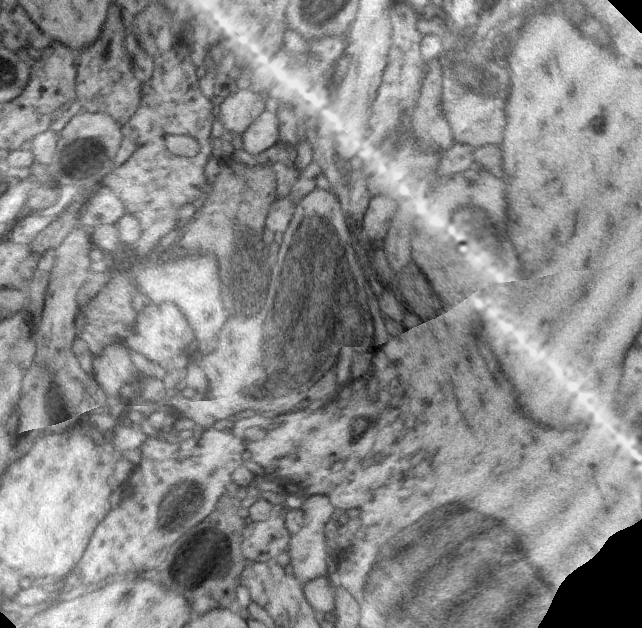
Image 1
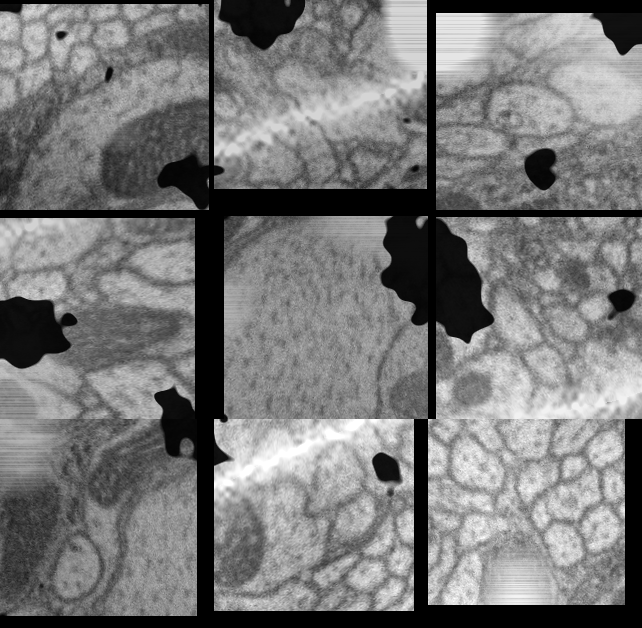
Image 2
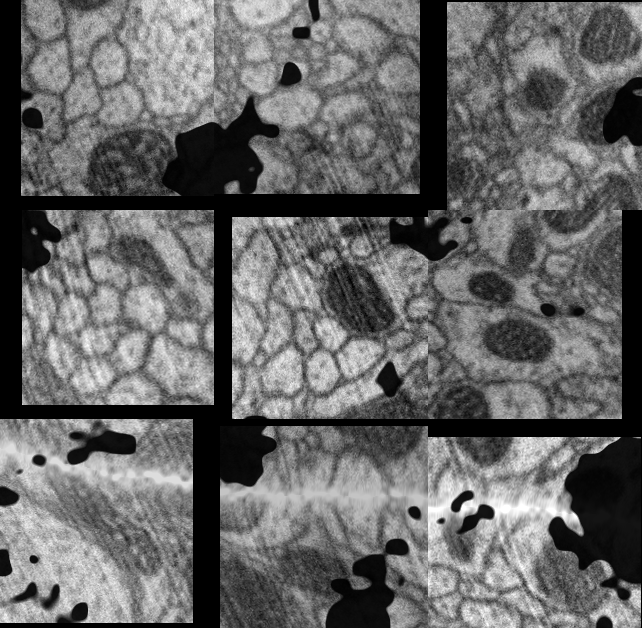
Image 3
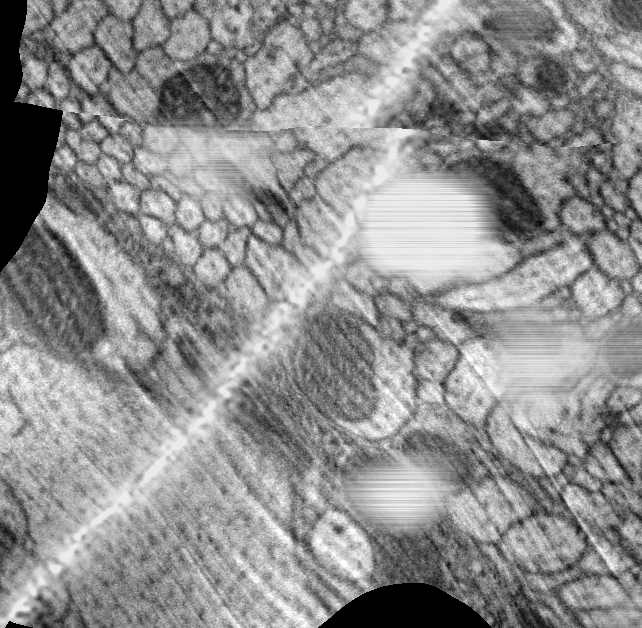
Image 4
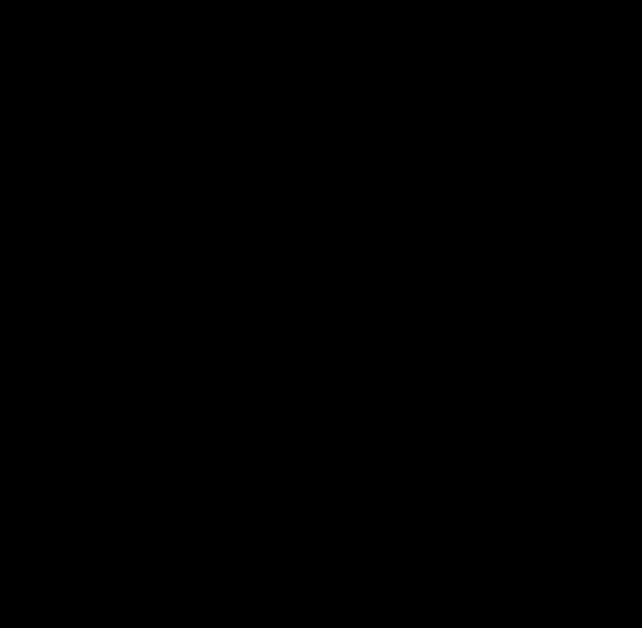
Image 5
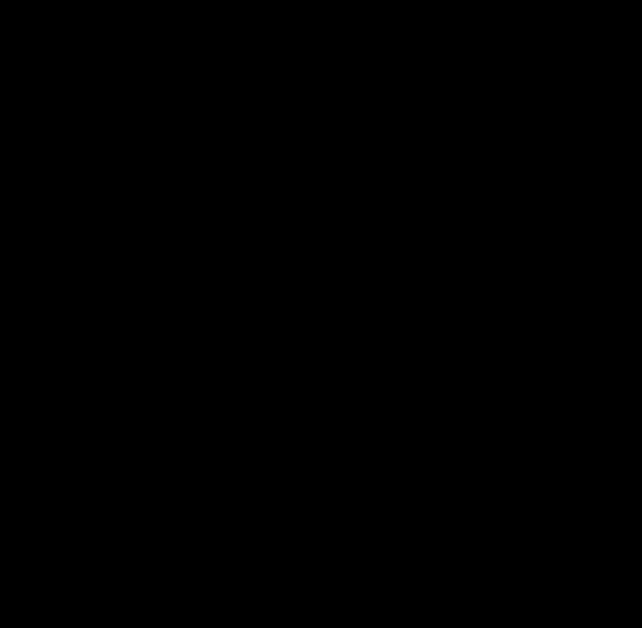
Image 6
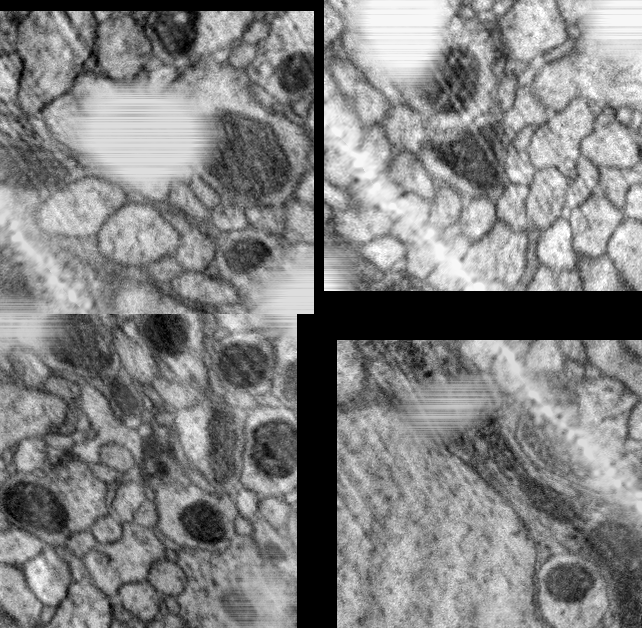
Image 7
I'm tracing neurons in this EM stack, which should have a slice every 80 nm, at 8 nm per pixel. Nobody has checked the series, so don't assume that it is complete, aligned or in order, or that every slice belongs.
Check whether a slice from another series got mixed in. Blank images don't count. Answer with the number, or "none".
1

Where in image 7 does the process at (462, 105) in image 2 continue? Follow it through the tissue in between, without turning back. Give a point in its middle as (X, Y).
(195, 249)

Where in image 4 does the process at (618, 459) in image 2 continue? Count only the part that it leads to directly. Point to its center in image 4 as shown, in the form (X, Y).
(239, 210)

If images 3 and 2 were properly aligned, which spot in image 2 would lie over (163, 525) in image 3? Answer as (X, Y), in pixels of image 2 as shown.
(84, 440)

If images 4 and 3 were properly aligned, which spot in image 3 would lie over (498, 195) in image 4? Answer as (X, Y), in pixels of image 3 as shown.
(365, 297)

